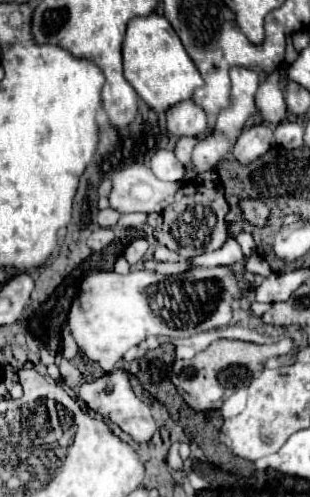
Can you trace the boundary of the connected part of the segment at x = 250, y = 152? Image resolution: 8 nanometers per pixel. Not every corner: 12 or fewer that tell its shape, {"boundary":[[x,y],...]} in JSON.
{"boundary":[[255,125],[233,147],[241,165],[249,165],[275,145],[273,129]]}

